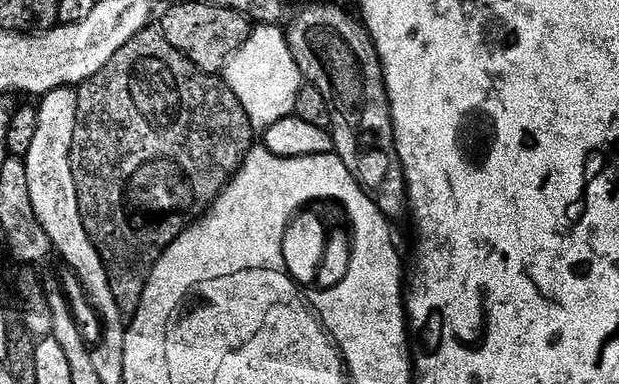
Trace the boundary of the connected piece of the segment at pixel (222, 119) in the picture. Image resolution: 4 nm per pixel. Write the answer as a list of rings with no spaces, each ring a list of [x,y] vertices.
[[[147,27],[128,43],[124,43],[124,47],[120,47],[120,51],[116,51],[116,55],[112,55],[112,59],[108,59],[106,66],[100,71],[96,71],[96,75],[92,75],[92,79],[77,86],[76,92],[78,94],[78,122],[76,131],[72,135],[70,166],[78,192],[80,215],[84,227],[108,271],[112,295],[116,295],[116,303],[120,307],[123,318],[129,319],[140,307],[144,287],[148,283],[148,279],[152,275],[152,267],[156,267],[160,255],[189,225],[194,224],[198,218],[205,215],[207,209],[213,206],[214,200],[226,190],[230,180],[242,166],[242,160],[255,144],[256,126],[244,111],[240,99],[236,99],[234,92],[226,86],[225,80],[221,76],[205,73],[196,68],[184,54],[176,51],[176,47],[172,47],[172,43],[168,43],[168,39],[158,27]]]

